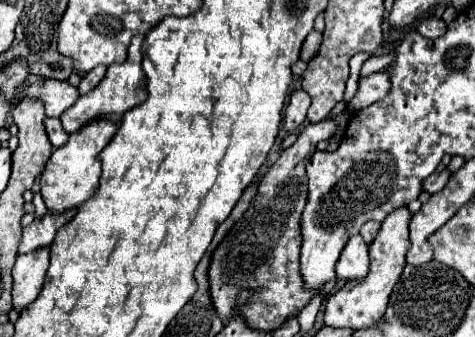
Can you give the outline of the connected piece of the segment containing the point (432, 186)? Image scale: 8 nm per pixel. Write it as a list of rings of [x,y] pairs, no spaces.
[[[450,170],[434,172],[432,176],[428,176],[428,178],[424,180],[424,190],[426,190],[426,192],[430,192],[430,194],[436,194],[436,192],[440,192],[440,190],[442,190],[442,188],[448,184],[450,176],[452,176],[452,172],[450,172]]]

